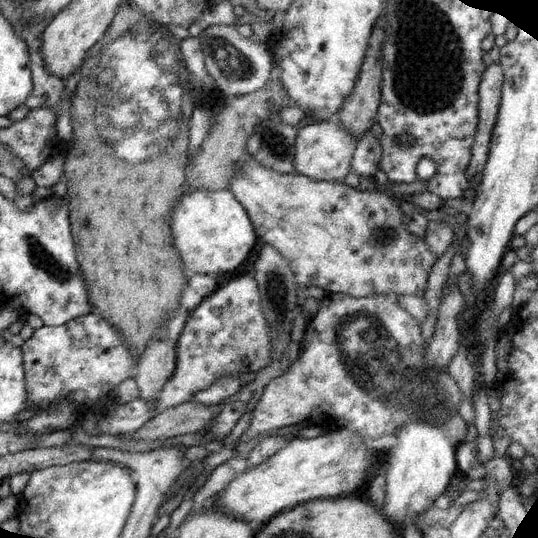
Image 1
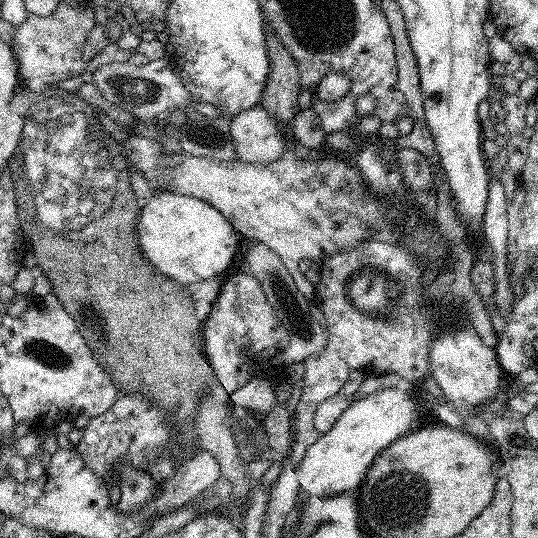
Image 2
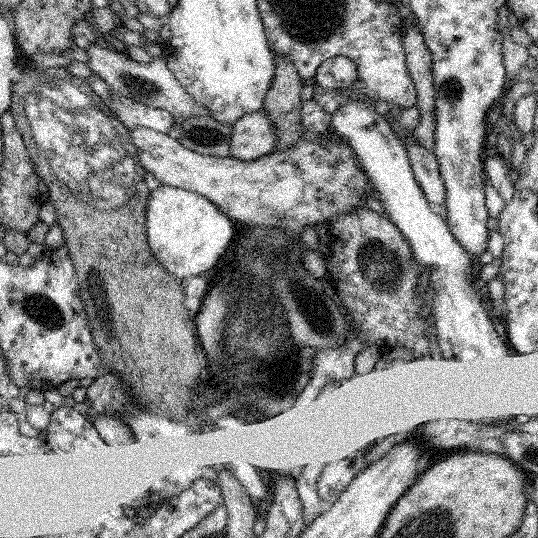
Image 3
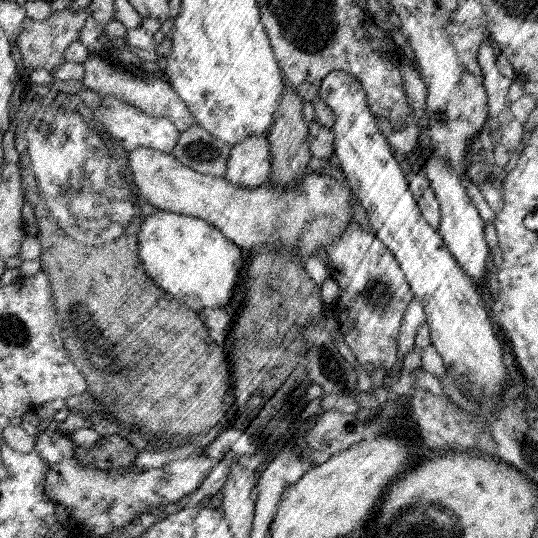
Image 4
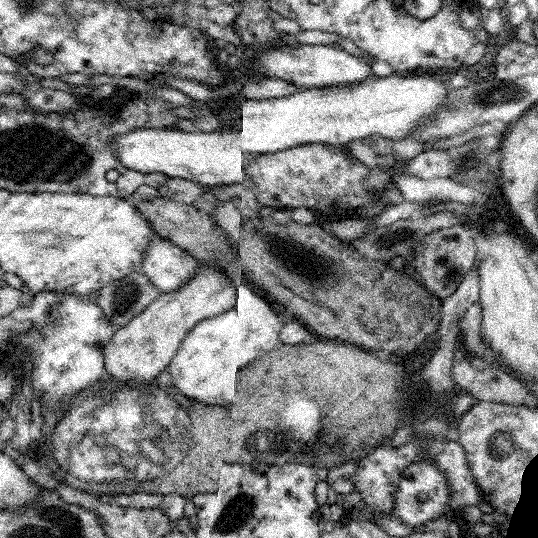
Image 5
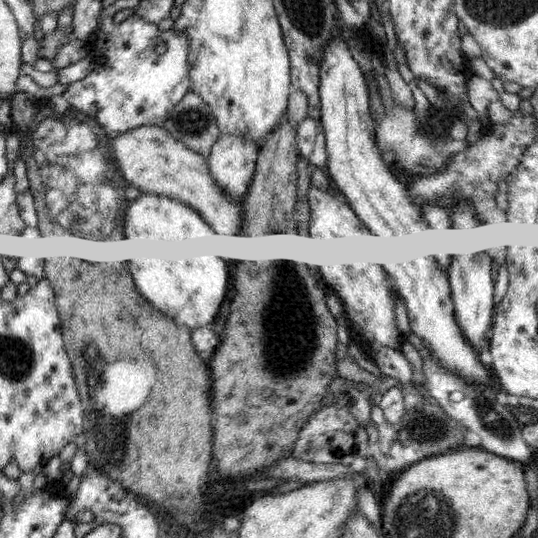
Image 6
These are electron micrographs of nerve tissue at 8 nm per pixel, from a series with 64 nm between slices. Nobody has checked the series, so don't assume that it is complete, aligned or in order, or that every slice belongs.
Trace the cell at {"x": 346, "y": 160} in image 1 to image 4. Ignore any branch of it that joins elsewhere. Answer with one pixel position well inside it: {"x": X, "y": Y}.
{"x": 248, "y": 165}

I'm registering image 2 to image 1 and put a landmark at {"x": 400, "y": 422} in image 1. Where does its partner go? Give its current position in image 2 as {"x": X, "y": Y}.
{"x": 436, "y": 351}

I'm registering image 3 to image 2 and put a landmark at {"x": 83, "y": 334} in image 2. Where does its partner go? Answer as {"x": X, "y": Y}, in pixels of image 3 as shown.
{"x": 85, "y": 297}

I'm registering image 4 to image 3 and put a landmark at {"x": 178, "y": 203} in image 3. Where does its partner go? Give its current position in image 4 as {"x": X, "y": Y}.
{"x": 181, "y": 230}

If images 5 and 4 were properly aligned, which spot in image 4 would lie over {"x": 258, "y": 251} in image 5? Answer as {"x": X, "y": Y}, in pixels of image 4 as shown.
{"x": 274, "y": 256}

